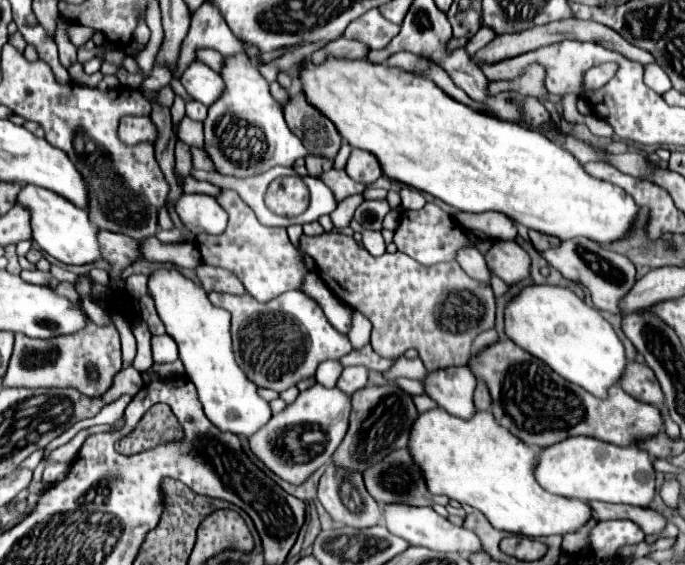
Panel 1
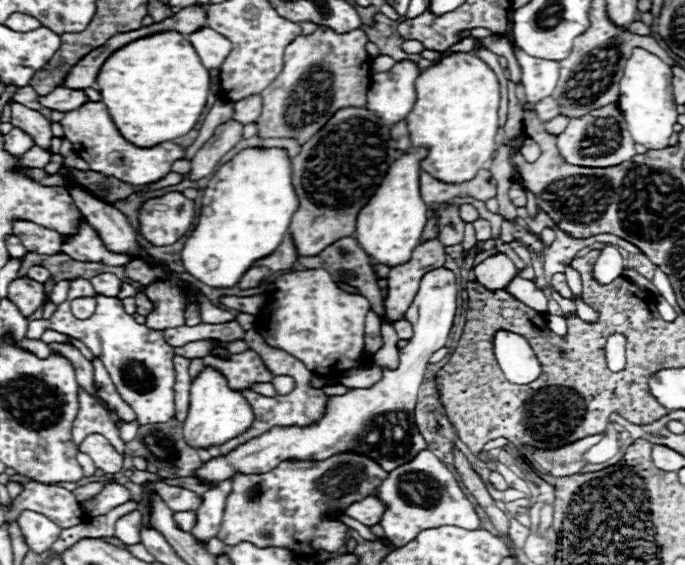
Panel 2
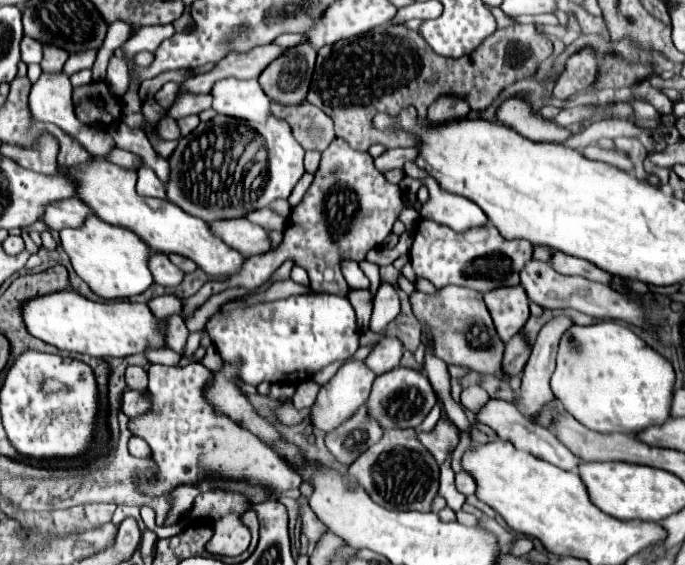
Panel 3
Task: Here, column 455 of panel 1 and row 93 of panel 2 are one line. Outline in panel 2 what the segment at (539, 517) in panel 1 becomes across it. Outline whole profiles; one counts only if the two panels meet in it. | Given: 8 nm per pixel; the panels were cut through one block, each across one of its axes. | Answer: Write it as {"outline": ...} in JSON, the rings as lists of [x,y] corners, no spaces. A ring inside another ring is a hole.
{"outline":[[[456,52],[444,58],[440,64],[424,70],[416,80],[416,104],[406,120],[412,148],[428,148],[428,156],[420,162],[420,168],[446,184],[464,184],[472,180],[496,150],[494,138],[498,130],[498,102],[498,78],[478,56],[472,56],[468,52]]]}

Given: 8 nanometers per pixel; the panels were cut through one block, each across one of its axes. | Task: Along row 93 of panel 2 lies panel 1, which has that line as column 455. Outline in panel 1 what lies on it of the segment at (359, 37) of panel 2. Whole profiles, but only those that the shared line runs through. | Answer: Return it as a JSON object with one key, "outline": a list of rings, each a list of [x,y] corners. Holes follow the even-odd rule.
{"outline":[[[338,232],[312,238],[302,236],[300,246],[314,258],[324,284],[342,302],[372,322],[372,346],[380,356],[396,358],[414,348],[430,372],[448,366],[466,366],[474,338],[494,328],[496,300],[492,288],[470,280],[456,262],[424,268],[402,252],[386,252],[376,258],[358,246],[352,236]]]}

